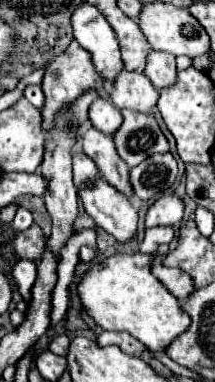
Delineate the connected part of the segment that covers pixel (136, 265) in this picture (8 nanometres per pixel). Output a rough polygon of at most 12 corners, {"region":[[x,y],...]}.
{"region":[[117,253],[79,283],[105,331],[151,353],[191,325],[151,275],[155,255]]}

